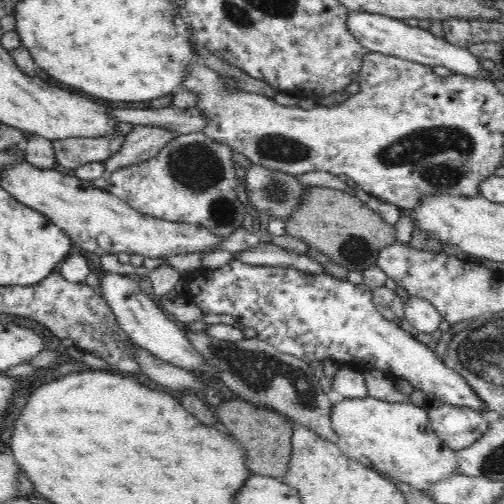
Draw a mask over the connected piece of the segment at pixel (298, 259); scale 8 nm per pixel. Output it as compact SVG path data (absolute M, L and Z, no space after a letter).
M260 242L256 248L233 254L233 260L258 266L290 267L314 275L328 274L324 272L322 264L308 257L308 255L298 254L294 250L286 250L286 248L280 248L276 244L266 242Z

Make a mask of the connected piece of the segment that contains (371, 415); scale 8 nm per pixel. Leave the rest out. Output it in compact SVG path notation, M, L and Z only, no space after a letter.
M370 396L345 398L333 405L330 420L332 430L339 436L342 445L356 455L366 456L380 472L387 473L394 482L406 482L430 496L429 490L435 482L458 475L455 468L460 460L456 459L456 451L438 438L430 424L426 408L406 402L389 403Z

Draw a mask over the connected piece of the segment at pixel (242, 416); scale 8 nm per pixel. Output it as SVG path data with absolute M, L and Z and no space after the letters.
M236 397L224 400L218 405L216 416L245 450L245 456L248 459L247 469L250 474L270 476L279 481L283 478L292 460L291 438L295 423L284 414Z

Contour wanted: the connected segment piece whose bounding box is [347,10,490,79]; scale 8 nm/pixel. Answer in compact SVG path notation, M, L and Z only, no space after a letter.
M348 11L347 29L350 34L368 50L390 56L397 56L426 66L446 66L456 74L468 77L486 78L486 71L480 65L480 59L467 48L454 46L442 37L432 35L429 30L410 27L401 20L383 14L372 14L366 11Z

